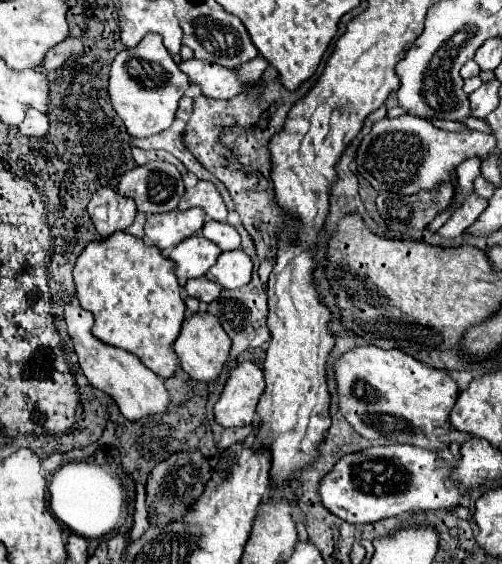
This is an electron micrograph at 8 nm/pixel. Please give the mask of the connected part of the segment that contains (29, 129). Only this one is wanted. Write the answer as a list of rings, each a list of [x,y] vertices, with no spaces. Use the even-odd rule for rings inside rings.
[[[29,109],[25,121],[19,125],[19,131],[25,137],[45,137],[49,133],[49,119],[37,109]]]

